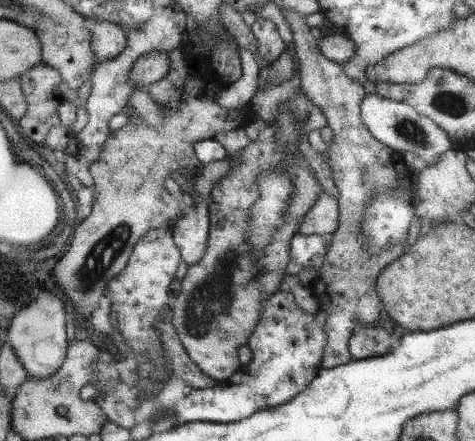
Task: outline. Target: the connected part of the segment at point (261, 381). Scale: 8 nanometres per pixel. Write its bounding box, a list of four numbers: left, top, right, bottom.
[166,287,326,424]

